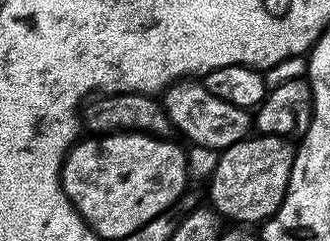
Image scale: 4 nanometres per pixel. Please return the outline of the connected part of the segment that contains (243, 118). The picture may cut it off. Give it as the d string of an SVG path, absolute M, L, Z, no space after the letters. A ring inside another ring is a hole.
M183 80L172 83L160 98L162 107L168 112L168 120L175 131L179 130L190 144L204 148L223 151L240 140L251 137L252 114L244 108L236 108L236 104L228 104L228 100L220 100L220 96L212 96L208 88L198 80Z

